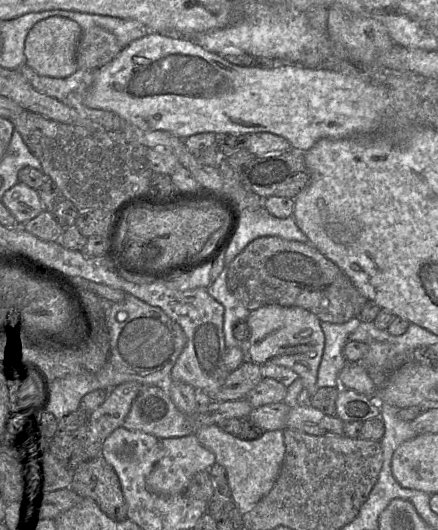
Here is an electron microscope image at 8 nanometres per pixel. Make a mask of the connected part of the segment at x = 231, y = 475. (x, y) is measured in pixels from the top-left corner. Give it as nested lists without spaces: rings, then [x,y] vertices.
[[[212,424],[199,428],[195,436],[215,455],[216,463],[224,467],[230,496],[241,514],[256,505],[274,486],[284,459],[283,431],[264,431],[257,439],[244,440],[223,431],[218,424]]]

